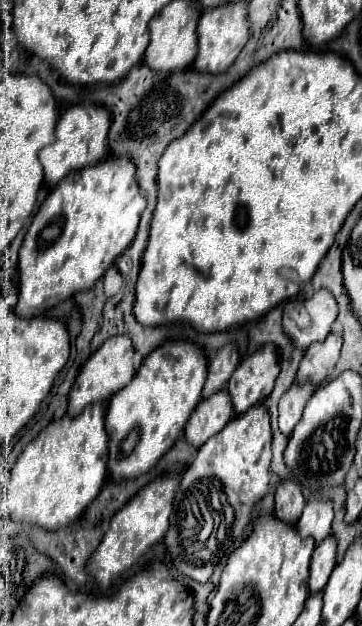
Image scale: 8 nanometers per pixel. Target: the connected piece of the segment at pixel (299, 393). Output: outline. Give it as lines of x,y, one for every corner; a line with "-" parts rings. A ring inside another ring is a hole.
311,380
303,382
303,384
295,382
287,390
287,396
283,396
283,400
279,400
279,430
285,436
291,436
295,424
299,422
299,418
303,414
307,400
313,396
315,390
317,390
317,386
311,384

